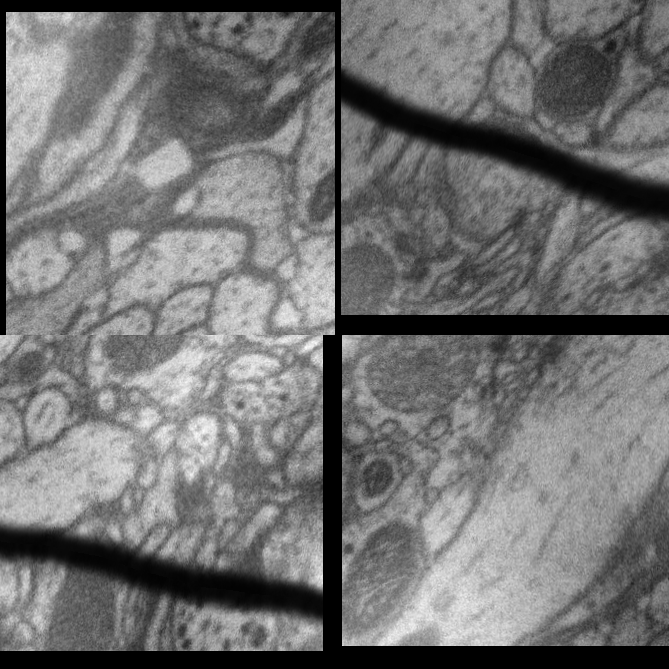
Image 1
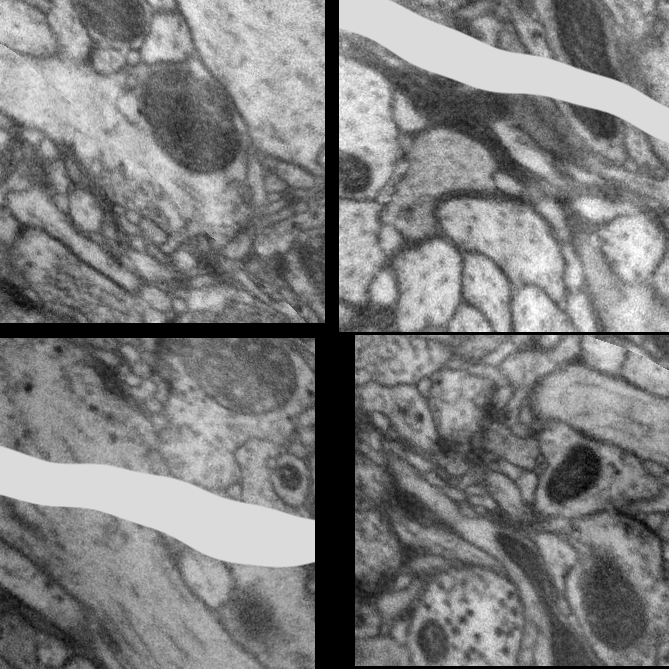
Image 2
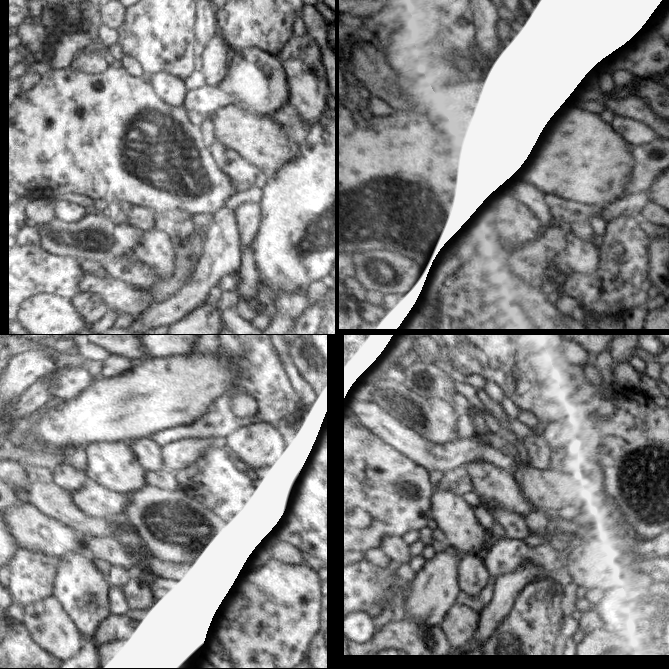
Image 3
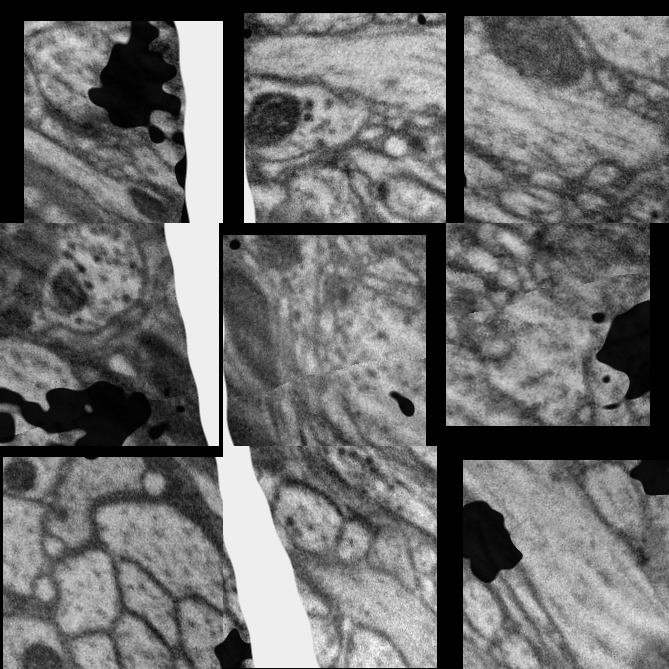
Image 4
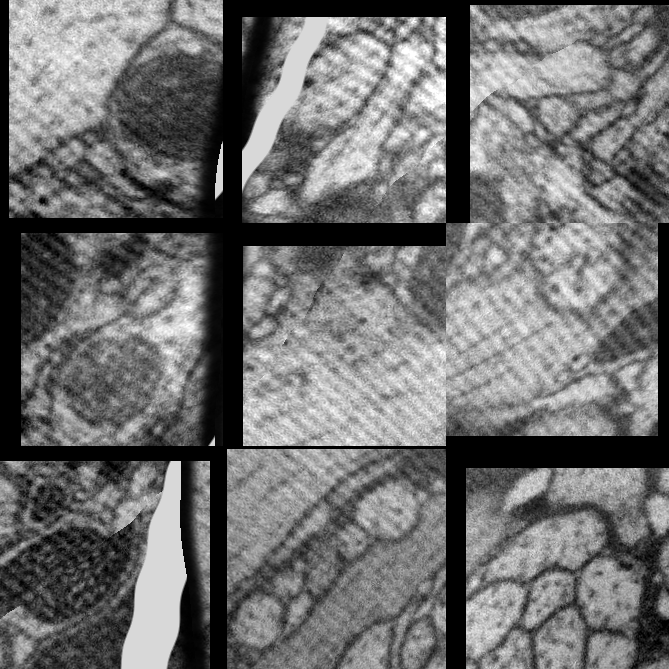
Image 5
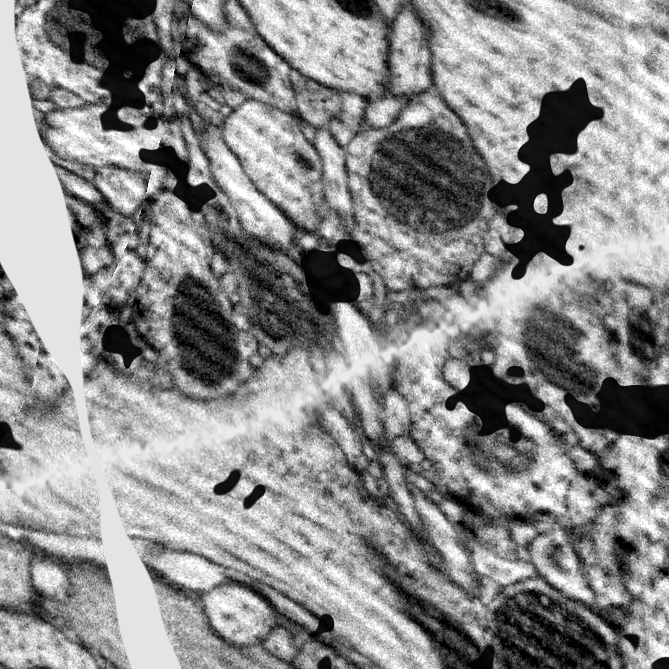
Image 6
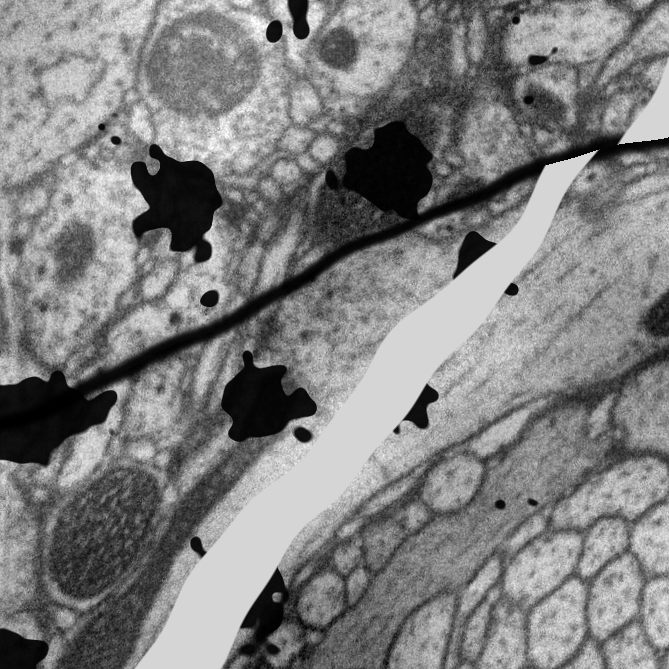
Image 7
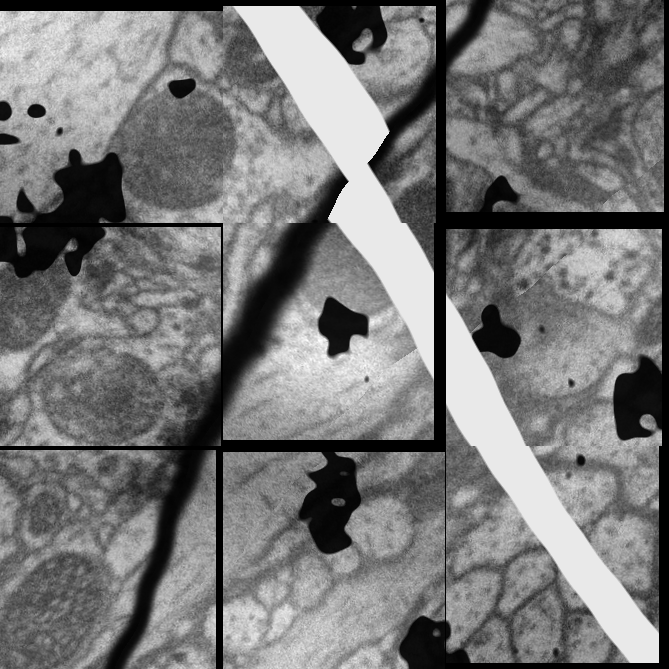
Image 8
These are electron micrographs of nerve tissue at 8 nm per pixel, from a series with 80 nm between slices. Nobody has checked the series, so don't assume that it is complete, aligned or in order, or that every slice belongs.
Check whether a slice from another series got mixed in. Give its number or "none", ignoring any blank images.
3

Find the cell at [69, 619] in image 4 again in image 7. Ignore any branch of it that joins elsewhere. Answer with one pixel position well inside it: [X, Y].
[665, 540]

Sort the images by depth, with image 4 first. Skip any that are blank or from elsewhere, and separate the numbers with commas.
4, 2, 1, 8, 5, 6, 7

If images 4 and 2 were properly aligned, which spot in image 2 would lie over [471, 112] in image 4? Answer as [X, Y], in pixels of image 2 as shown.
[98, 148]

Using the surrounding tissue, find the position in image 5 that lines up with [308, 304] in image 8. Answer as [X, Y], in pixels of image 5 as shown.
[408, 316]

